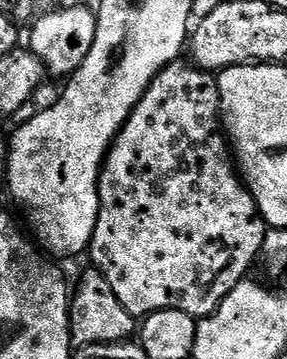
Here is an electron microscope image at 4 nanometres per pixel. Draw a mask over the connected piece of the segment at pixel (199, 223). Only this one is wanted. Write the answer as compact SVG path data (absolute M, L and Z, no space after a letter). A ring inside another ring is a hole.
M190 61L170 63L148 85L147 92L141 97L141 101L137 101L133 113L115 135L115 140L112 141L111 148L107 151L107 158L103 160L103 167L99 170L99 216L89 248L89 256L91 255L92 261L95 262L92 263L94 270L102 273L105 281L109 281L113 293L117 293L121 305L125 305L125 309L131 315L142 317L161 309L181 309L198 321L213 314L221 305L223 298L238 283L248 278L247 270L254 265L255 258L260 258L268 230L267 222L256 212L255 198L247 190L233 162L228 140L221 130L218 78L212 72L203 71Z

